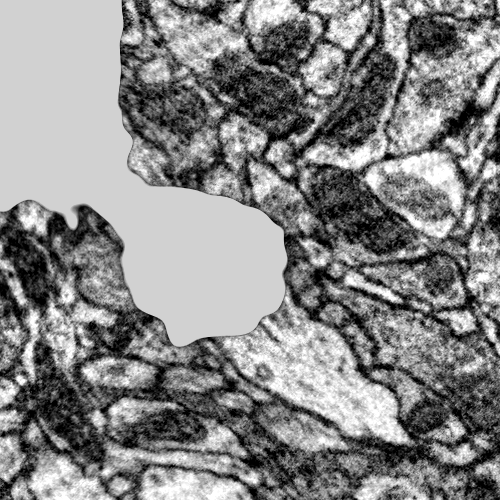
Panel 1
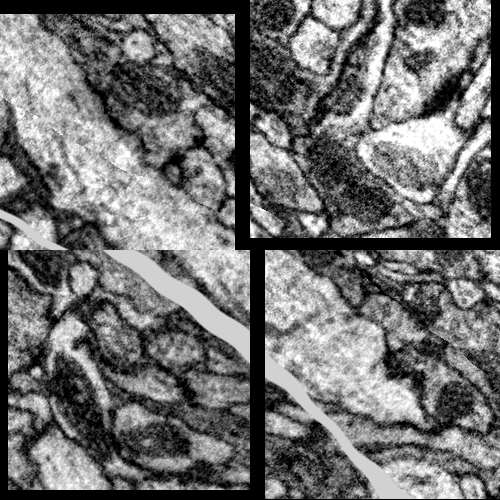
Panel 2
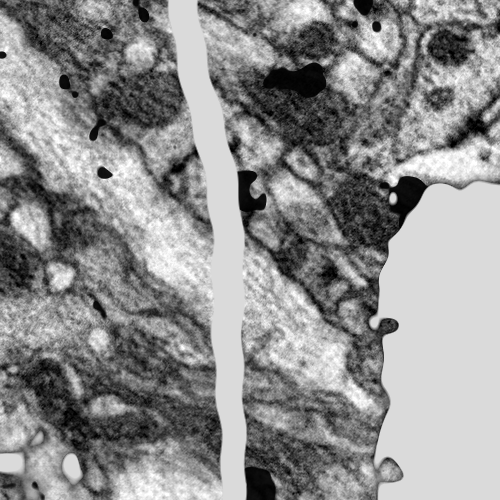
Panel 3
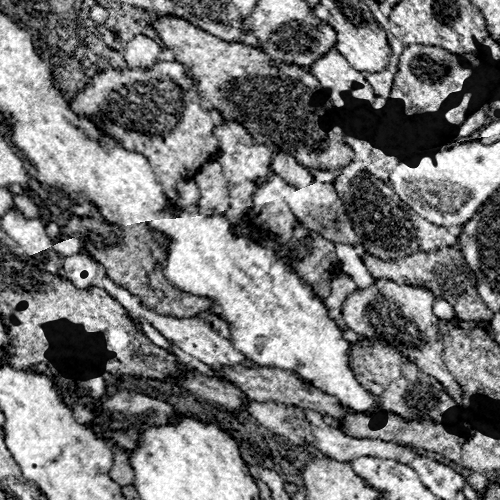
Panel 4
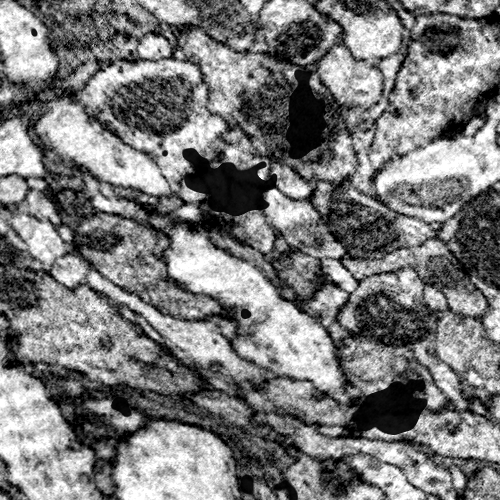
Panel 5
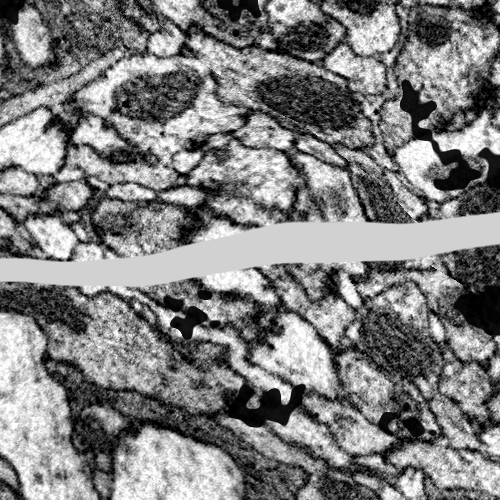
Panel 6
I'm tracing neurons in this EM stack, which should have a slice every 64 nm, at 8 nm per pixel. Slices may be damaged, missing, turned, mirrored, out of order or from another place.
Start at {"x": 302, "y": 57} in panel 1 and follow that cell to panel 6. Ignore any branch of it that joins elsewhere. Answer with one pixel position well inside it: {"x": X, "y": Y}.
{"x": 306, "y": 32}

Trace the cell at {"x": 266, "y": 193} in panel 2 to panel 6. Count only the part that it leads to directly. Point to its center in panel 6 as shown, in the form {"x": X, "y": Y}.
{"x": 333, "y": 185}

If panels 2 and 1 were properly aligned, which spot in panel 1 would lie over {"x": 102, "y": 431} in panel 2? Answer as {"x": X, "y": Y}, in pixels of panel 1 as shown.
{"x": 88, "y": 427}

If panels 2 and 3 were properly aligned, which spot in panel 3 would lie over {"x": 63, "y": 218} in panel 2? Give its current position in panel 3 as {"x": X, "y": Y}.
{"x": 55, "y": 200}

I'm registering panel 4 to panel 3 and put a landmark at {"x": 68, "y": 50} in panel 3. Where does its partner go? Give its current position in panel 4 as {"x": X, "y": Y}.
{"x": 76, "y": 57}

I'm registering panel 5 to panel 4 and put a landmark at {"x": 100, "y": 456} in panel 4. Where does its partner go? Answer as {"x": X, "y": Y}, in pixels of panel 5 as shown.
{"x": 86, "y": 463}

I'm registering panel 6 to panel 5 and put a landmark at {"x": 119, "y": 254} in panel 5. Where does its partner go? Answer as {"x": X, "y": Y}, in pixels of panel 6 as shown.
{"x": 125, "y": 234}

